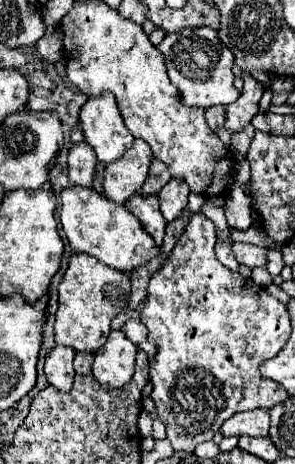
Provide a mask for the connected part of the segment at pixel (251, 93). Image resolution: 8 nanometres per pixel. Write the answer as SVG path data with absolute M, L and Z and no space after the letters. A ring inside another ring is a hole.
M244 72L244 88L236 102L226 106L226 122L224 128L230 132L240 132L246 124L250 124L252 116L258 112L258 100L262 96L260 84Z

